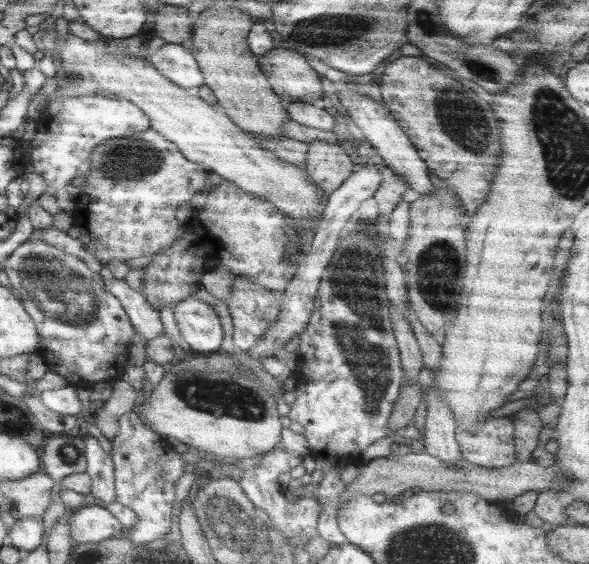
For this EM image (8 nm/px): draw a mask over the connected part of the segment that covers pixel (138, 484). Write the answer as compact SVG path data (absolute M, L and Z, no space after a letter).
M130 412L119 418L119 432L113 437L111 459L114 464L115 501L129 507L137 515L137 524L126 536L134 544L147 545L169 535L172 529L172 509L175 483L187 466L185 455L167 449L165 438L147 429L139 416Z

